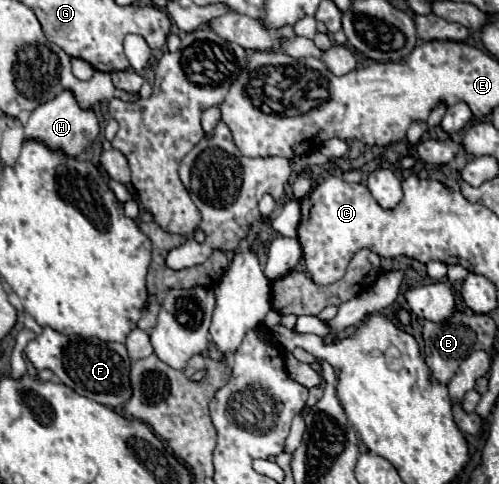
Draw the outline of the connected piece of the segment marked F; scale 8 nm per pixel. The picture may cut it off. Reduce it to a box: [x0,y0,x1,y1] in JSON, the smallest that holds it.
[25,327,131,409]

